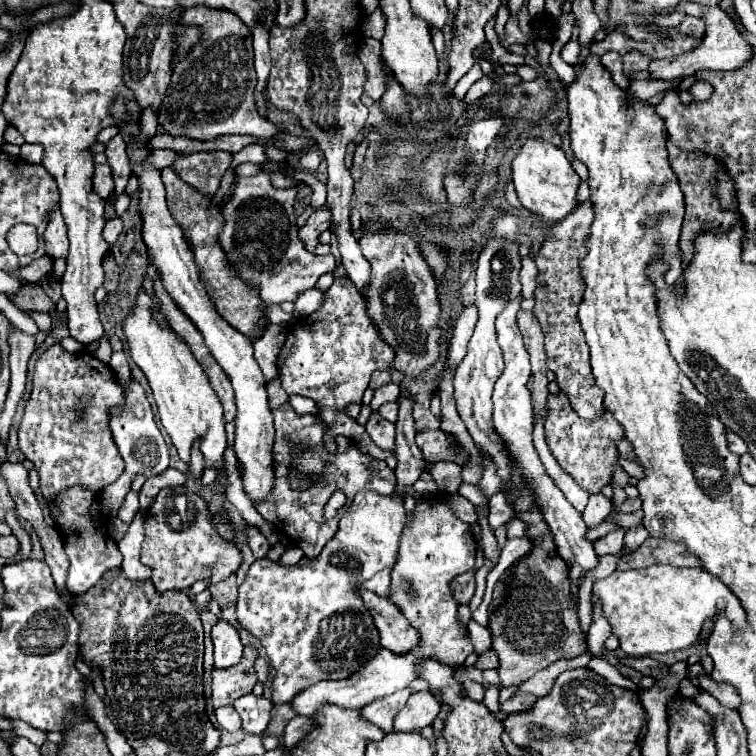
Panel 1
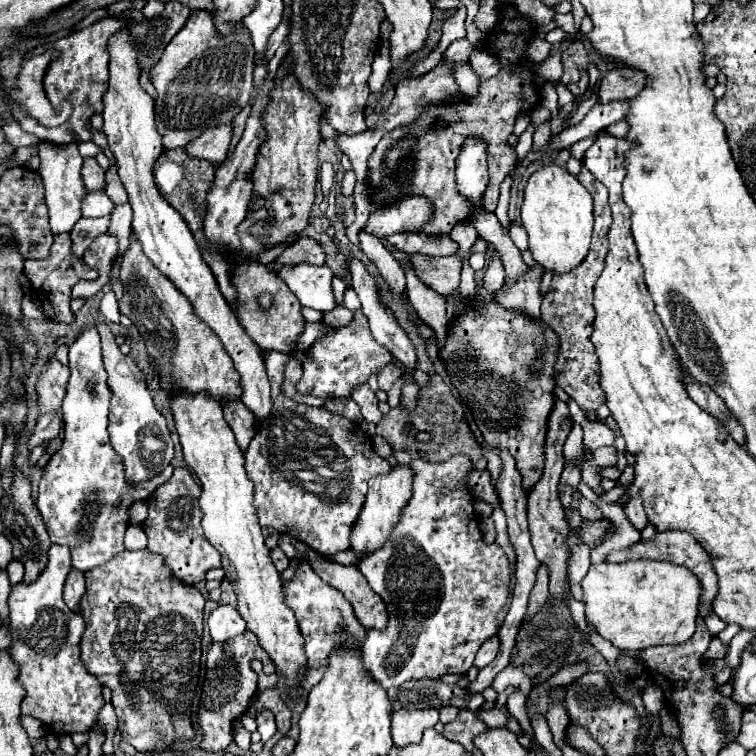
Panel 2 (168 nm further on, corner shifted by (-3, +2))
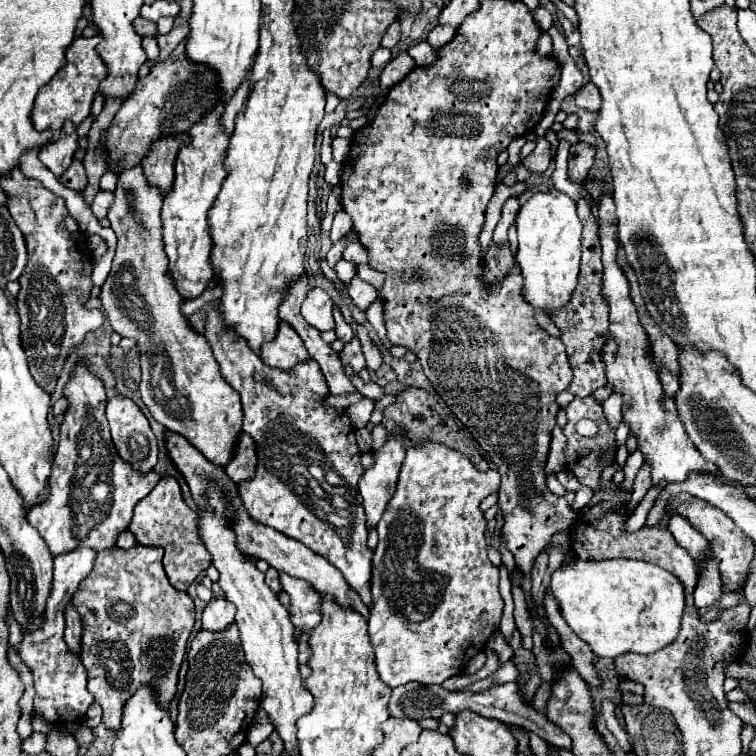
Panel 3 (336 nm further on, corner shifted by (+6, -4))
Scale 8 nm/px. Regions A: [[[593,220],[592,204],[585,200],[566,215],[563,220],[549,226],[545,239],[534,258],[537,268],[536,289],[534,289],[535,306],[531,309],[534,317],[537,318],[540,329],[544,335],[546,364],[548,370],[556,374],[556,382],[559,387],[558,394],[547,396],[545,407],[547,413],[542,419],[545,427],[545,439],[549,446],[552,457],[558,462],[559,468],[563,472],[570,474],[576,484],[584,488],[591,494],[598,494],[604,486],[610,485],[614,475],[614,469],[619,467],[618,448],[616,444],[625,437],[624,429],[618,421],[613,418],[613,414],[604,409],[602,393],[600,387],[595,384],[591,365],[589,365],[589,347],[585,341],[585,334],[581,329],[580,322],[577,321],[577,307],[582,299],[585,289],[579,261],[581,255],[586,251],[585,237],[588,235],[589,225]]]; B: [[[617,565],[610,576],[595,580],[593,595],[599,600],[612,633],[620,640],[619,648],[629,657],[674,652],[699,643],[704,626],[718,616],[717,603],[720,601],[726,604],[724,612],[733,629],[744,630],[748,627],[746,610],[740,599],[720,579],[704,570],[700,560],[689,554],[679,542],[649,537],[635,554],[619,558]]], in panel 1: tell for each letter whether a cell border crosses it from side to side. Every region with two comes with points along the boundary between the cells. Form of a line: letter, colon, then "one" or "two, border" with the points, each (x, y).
A: two, border (559, 390), (561, 389), (567, 395), (571, 407), (582, 417), (592, 419), (604, 409)
B: two, border (701, 566), (674, 566), (671, 564), (655, 563), (643, 568), (616, 569)

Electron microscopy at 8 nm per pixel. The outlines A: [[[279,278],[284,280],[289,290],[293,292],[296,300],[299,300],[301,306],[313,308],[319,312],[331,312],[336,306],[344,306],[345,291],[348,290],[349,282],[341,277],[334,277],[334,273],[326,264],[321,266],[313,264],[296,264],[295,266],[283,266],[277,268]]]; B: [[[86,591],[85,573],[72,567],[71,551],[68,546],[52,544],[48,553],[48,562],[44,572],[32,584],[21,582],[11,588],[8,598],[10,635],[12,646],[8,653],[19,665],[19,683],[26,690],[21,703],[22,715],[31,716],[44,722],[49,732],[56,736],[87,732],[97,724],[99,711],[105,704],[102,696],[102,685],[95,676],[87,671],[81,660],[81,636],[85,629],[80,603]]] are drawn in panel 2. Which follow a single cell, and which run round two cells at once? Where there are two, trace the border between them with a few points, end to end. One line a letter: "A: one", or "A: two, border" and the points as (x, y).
A: two, border (334, 277), (331, 284), (334, 300), (338, 304)
B: two, border (72, 567), (66, 575), (62, 597), (67, 606), (79, 614)

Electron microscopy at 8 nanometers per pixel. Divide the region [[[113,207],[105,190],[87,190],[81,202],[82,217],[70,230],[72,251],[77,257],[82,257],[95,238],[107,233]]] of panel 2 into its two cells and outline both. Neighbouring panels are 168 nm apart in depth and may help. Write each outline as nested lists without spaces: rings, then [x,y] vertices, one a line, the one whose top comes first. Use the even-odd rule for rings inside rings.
[[[87,190],[81,202],[81,214],[84,218],[110,217],[113,207],[105,190]]]
[[[81,217],[73,230],[70,230],[70,238],[72,241],[72,251],[77,257],[82,257],[82,254],[87,251],[91,242],[95,241],[99,235],[106,234],[109,228],[110,217]]]

